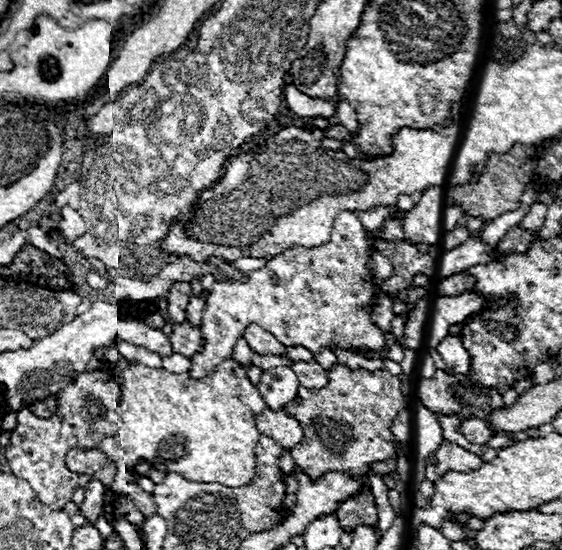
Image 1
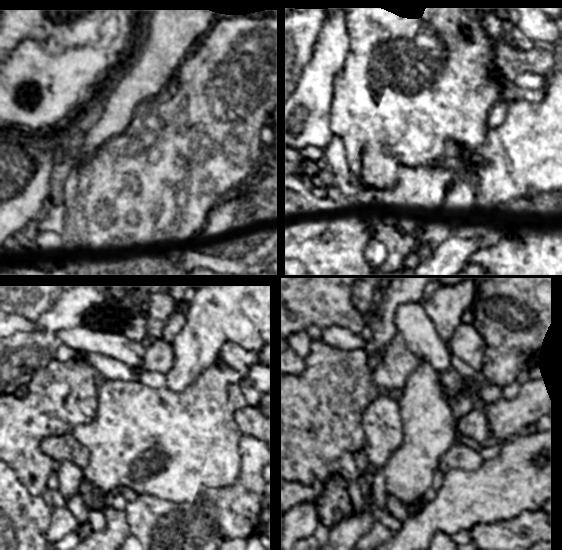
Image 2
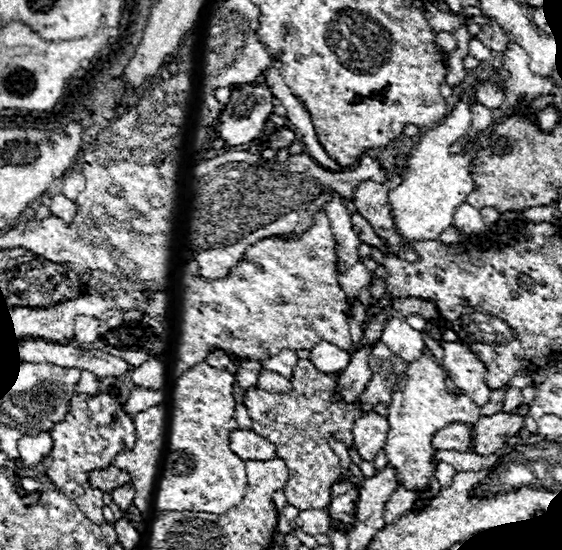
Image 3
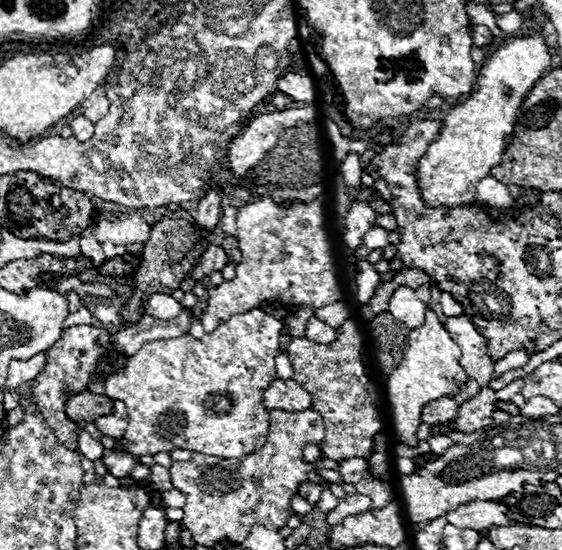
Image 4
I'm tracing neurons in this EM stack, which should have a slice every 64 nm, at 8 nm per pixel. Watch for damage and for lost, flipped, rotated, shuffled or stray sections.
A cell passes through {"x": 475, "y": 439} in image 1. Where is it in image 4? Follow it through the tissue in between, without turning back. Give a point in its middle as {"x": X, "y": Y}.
{"x": 446, "y": 410}

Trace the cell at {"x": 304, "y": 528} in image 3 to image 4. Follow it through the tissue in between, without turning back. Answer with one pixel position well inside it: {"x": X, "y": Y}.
{"x": 352, "y": 471}

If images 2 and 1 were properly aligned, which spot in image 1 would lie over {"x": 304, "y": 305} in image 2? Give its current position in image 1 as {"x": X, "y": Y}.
{"x": 320, "y": 317}

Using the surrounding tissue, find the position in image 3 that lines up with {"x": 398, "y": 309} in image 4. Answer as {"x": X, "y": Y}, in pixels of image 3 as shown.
{"x": 391, "y": 339}

